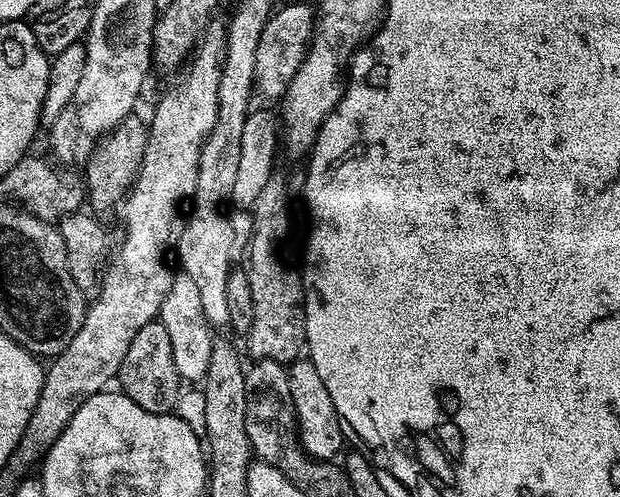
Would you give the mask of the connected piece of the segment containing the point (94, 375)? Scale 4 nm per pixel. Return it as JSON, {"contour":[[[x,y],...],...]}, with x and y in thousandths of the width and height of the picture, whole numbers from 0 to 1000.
{"contour":[[[344,46],[331,60],[321,89],[313,97],[308,121],[303,125],[305,141],[255,199],[247,243],[244,235],[239,245],[240,278],[231,304],[231,328],[215,370],[192,406],[195,487],[189,493],[189,511],[184,517],[181,511],[179,531],[165,555],[156,596],[142,608],[134,650],[127,666],[121,666],[121,682],[115,682],[115,690],[108,690],[103,706],[84,720],[81,734],[85,736],[73,742],[73,769],[63,791],[60,815],[39,871],[34,873],[31,920],[37,926],[58,930],[61,922],[77,911],[89,883],[95,883],[102,859],[108,859],[108,851],[124,831],[126,809],[148,791],[165,789],[174,777],[169,773],[194,753],[198,714],[205,714],[211,682],[224,674],[224,658],[237,658],[237,650],[255,644],[263,602],[269,602],[269,586],[276,586],[276,569],[282,555],[281,535],[279,541],[273,535],[273,517],[276,525],[285,483],[295,473],[302,423],[315,392],[324,298],[340,256],[347,256],[347,239],[353,231],[353,159],[361,125],[363,58]]]}

